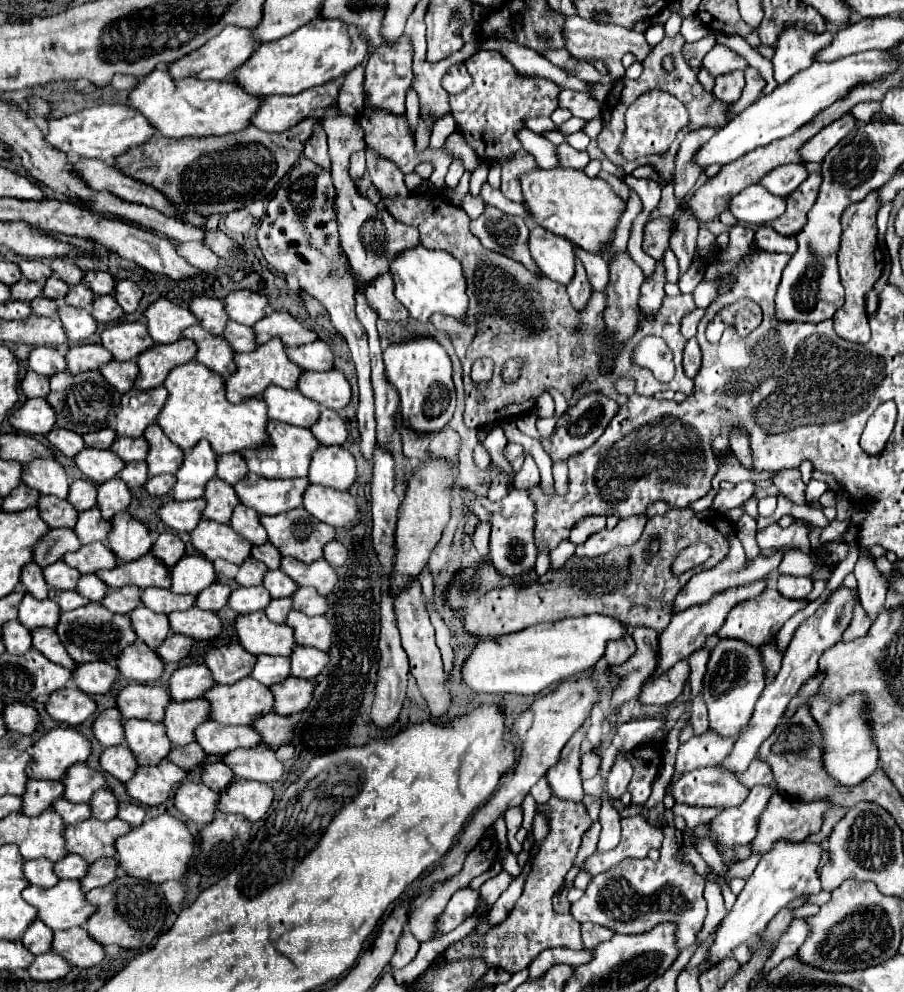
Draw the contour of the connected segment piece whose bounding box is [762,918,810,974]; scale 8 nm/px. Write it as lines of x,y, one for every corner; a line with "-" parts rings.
800,918
800,920
794,920
790,924
790,928
782,934
782,938
778,940
778,944
774,946
774,952
770,956
770,960
764,964
762,968
762,974
766,974
768,970
772,970
774,966
778,966
784,958
792,956
798,952
798,946
802,946
802,942
810,936
810,926
806,926
806,920

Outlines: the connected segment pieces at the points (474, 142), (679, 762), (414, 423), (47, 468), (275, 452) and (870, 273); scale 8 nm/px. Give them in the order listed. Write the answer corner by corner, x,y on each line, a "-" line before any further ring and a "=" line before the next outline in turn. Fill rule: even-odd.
480,50
478,54
474,54
474,58
470,58
470,62
466,62
466,68
468,66
472,84
470,90
450,96
452,116
456,120
458,130
464,134
468,144
482,160
506,158
506,162
502,162
502,194
512,202
522,202
524,198
518,176
538,166
530,154
522,154
522,146
516,138
516,132
522,128
526,118
550,116
558,108
558,94
562,88
546,78
518,74
514,66
502,58
500,52
-
480,90
486,98
480,98
=
714,732
692,736
688,742
680,744
674,770
676,774
684,774
696,768
716,766
726,758
726,754
730,754
732,746
734,746
734,738
722,738
=
414,336
410,340
388,344
384,350
388,380
394,384
402,402
402,418
418,432
442,430
456,406
456,388
452,382
452,360
446,350
430,336
=
50,458
26,464
22,472
22,482
38,490
40,494
52,494
58,498
66,498
70,488
64,466
=
270,420
268,426
270,440
274,446
264,450
244,450
244,458
250,460
274,460
280,468
292,466
292,478
308,476
308,466
314,450
322,446
318,438
314,438
310,428
298,428
284,422
=
868,194
862,202
856,202
846,208
842,214
842,244
838,250
838,266
840,266
840,278
845,289
844,306
834,314
834,330
840,338
850,342
866,344
871,338
871,329
866,314
866,294
874,288
876,280
880,278
885,265
885,259
881,257
881,250
877,250
876,210
878,210
878,194

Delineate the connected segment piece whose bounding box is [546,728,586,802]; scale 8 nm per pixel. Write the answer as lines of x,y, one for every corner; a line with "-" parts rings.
578,728
570,738
570,742
566,742
556,766
552,766
546,774
554,796
558,798
580,802
584,796
582,778
580,778
580,744
584,738
586,730

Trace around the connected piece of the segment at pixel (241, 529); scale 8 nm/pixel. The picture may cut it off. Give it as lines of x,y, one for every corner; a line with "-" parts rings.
240,504
240,506
234,508
230,526
232,526
238,534
246,536
252,544
266,544
266,542
268,542
266,530
264,530
264,526
258,522
258,516
260,516
260,514
258,514
256,510
252,510
252,508
246,510
246,506

